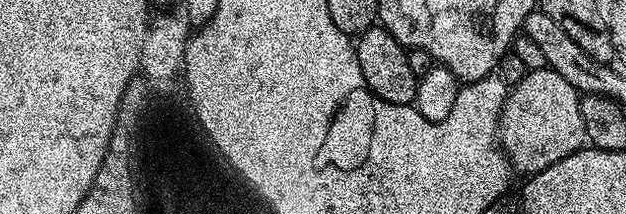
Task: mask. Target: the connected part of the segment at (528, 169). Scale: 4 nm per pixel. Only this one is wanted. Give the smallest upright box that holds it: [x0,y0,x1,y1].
[498,67,587,177]

